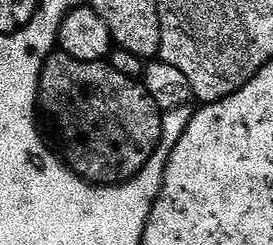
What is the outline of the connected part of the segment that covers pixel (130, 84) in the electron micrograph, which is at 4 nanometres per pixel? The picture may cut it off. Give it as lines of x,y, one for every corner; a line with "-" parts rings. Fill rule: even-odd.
53,53
48,56
44,63
44,69
40,74
40,93
38,96
39,106
56,122
56,127
60,130
60,139
64,142
64,151
62,150
62,158
65,163
71,167
75,175
80,175
88,183
97,185
115,185
118,183
127,183
140,172
150,161
150,157
158,149
160,138
162,137
162,121
163,114
158,105
154,105
154,101
150,97
150,93
144,87
143,82
126,77
122,73
118,73
118,69
112,67
111,62
101,61
78,61
78,57
70,57
63,53

